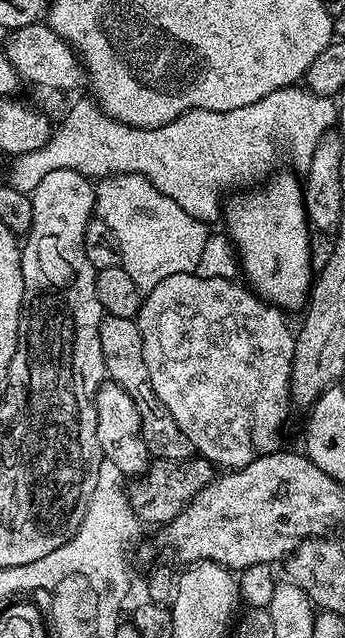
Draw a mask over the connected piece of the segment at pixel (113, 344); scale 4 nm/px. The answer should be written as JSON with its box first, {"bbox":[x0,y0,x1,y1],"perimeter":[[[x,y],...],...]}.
{"bbox":[98,315,192,462],"perimeter":[[[107,315],[102,325],[98,327],[100,334],[100,350],[102,351],[102,362],[107,373],[111,372],[113,379],[118,382],[126,380],[142,380],[132,388],[134,401],[138,403],[138,410],[142,413],[142,433],[146,443],[147,453],[163,456],[166,462],[178,462],[174,460],[186,460],[192,456],[192,449],[188,438],[176,426],[172,414],[163,404],[158,403],[158,395],[152,390],[152,386],[146,382],[150,375],[146,369],[146,363],[142,357],[142,332],[137,323],[130,318],[120,318]]]}

